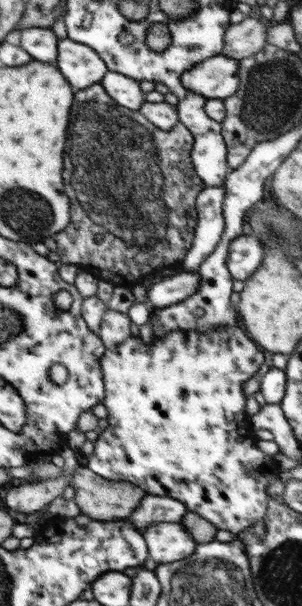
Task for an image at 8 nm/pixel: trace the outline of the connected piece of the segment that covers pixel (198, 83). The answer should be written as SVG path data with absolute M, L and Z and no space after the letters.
M217 55L194 65L184 71L179 78L183 89L202 96L203 99L230 98L238 90L238 60Z

